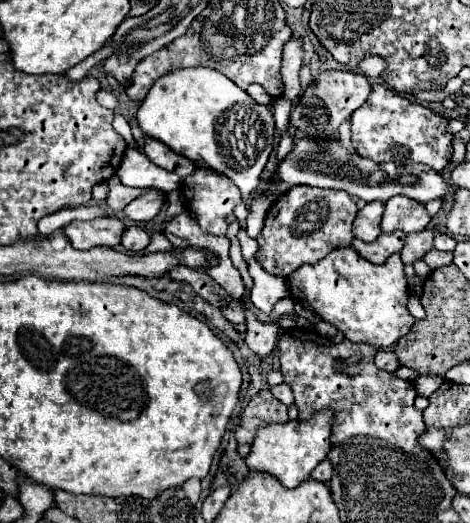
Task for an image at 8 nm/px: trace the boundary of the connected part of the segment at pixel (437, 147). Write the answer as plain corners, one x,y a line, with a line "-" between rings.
372,82
368,100
352,114
352,144
360,156
374,162
420,162
440,172
452,156
452,134
446,132
446,122
448,118

